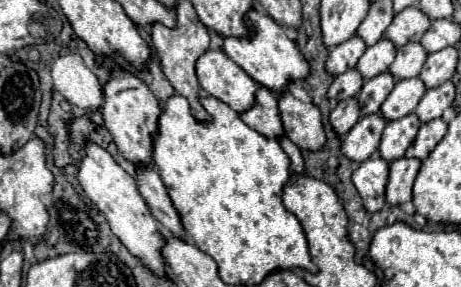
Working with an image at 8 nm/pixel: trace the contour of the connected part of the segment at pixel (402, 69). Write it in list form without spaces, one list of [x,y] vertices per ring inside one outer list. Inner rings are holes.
[[[407,43],[397,49],[397,57],[389,67],[389,73],[395,79],[411,79],[417,77],[423,63],[427,59],[427,53],[419,43]]]

